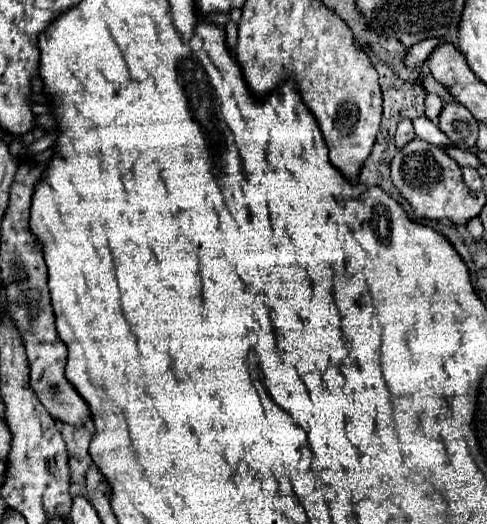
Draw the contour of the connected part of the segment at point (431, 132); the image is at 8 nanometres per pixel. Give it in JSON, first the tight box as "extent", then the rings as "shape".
{"extent":[413,116,451,146],"shape":[[[425,116],[421,118],[413,118],[413,128],[415,128],[415,134],[421,138],[421,140],[427,140],[429,144],[435,144],[435,146],[451,146],[451,140],[447,140],[447,136],[443,136],[443,132],[439,132],[439,128]]]}

